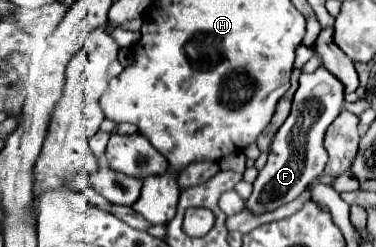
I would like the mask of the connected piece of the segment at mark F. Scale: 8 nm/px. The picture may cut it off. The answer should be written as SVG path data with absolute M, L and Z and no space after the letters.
M323 65L317 67L313 73L301 73L291 115L277 131L267 165L259 171L253 183L253 193L247 201L247 207L253 213L273 211L279 205L285 205L297 199L311 181L319 179L327 163L323 135L343 107L343 89L345 89L343 83L333 73L329 73Z

